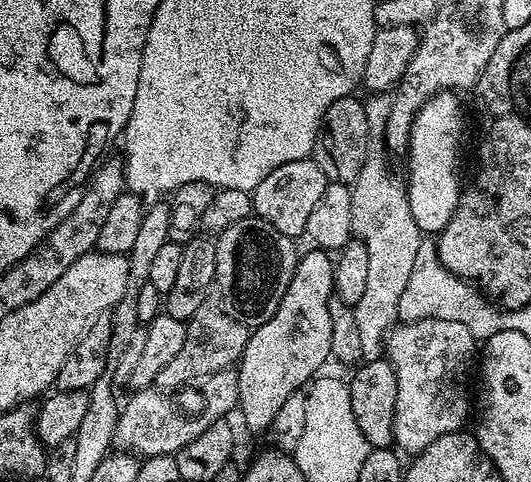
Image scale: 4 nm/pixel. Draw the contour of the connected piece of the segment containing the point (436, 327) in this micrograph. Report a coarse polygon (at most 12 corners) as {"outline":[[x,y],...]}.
{"outline":[[466,320],[399,323],[394,444],[423,452],[472,416]]}

